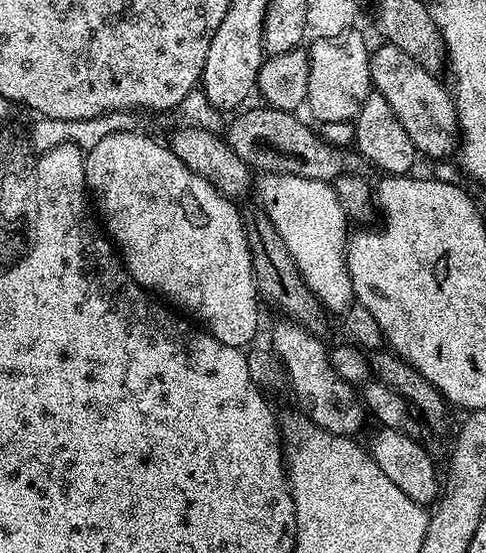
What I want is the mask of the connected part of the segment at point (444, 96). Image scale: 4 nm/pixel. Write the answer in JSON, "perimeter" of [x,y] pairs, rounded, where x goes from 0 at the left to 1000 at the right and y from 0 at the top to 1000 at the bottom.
{"perimeter":[[[790,78],[767,90],[761,99],[761,139],[765,156],[811,197],[811,212],[827,219],[827,233],[844,255],[852,255],[858,275],[866,282],[883,280],[889,288],[905,288],[940,271],[947,228],[938,217],[938,192],[920,156],[897,145],[891,130],[879,128],[852,103],[827,96],[811,81]]]}

